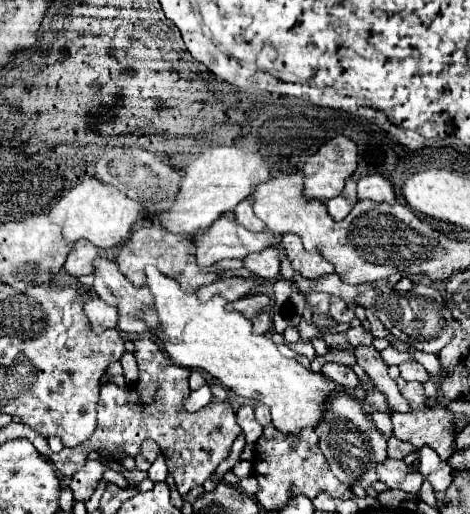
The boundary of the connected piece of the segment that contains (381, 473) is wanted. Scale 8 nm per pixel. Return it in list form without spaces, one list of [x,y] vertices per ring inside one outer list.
[[[389,457],[377,465],[377,477],[389,489],[401,489],[405,493],[419,493],[423,483],[421,473],[413,471],[413,465]]]

